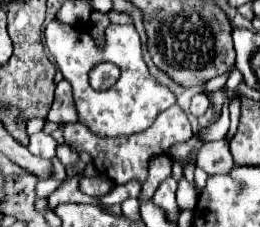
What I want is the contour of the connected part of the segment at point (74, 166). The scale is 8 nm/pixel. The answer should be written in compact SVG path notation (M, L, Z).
M59 144L59 146L57 146L57 156L59 156L59 160L65 164L67 174L77 174L82 172L86 166L85 163L80 161L77 154L73 154L73 152L69 150L67 144Z

